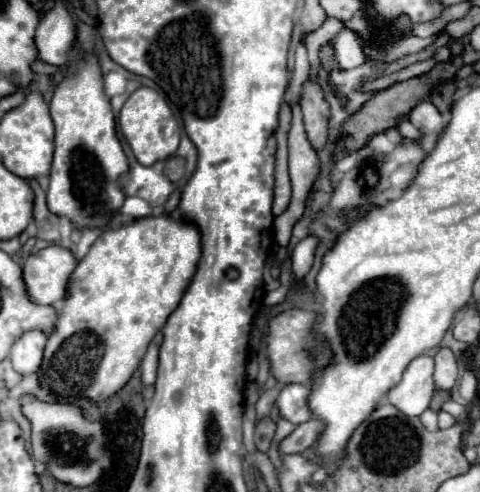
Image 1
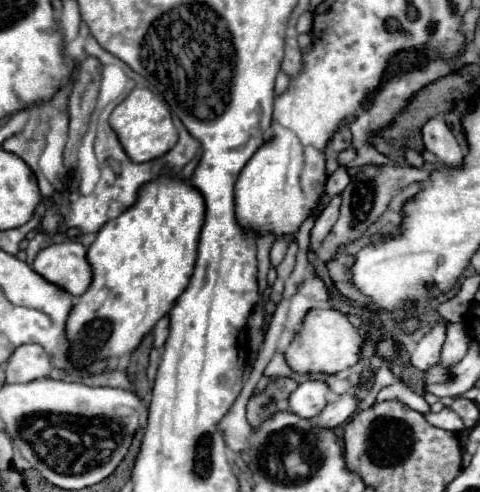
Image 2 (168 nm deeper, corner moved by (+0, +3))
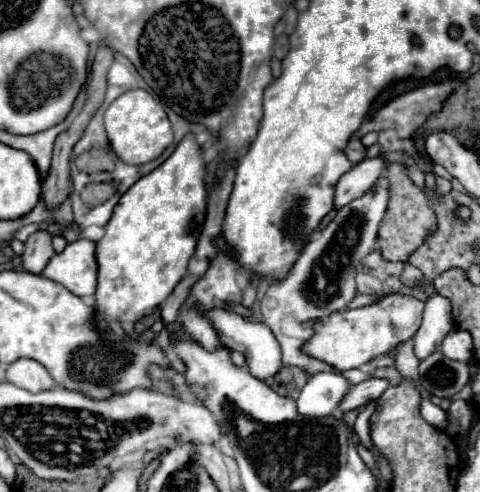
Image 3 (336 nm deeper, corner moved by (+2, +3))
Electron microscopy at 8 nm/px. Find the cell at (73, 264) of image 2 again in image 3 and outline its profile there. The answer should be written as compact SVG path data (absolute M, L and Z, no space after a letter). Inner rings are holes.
M76 240L64 248L64 252L54 254L42 272L46 278L62 284L76 296L92 296L96 292L96 242Z

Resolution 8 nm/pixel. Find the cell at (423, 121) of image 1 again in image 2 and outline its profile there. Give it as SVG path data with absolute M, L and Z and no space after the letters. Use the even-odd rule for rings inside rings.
M440 116L430 118L422 126L422 138L424 138L426 150L436 154L446 166L456 168L456 166L462 164L462 156L464 156L462 148L456 142L456 138L454 138L452 130L448 128L448 124Z

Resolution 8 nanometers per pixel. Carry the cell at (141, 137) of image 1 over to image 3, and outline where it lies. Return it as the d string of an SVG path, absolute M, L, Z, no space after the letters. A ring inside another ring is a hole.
M128 90L122 96L118 96L104 114L104 126L114 154L122 162L132 166L156 160L174 140L172 126L164 108L146 90Z

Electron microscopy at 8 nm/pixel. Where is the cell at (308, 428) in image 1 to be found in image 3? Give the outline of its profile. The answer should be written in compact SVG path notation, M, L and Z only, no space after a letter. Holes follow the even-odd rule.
M370 378L366 382L360 382L350 390L350 396L346 396L346 400L342 400L338 410L348 412L348 410L354 410L354 408L368 404L370 400L378 400L378 396L388 386L390 386L390 380L386 380L386 378Z

